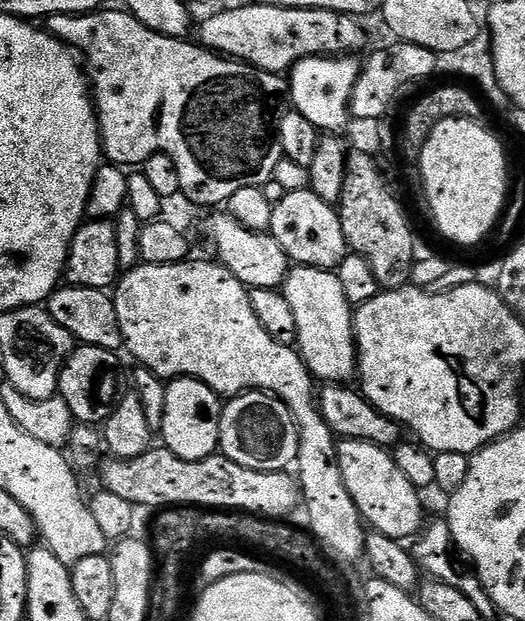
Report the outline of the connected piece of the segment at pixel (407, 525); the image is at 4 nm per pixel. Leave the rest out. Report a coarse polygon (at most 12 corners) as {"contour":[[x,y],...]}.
{"contour":[[340,440],[336,461],[371,531],[408,542],[421,493],[389,449]]}

